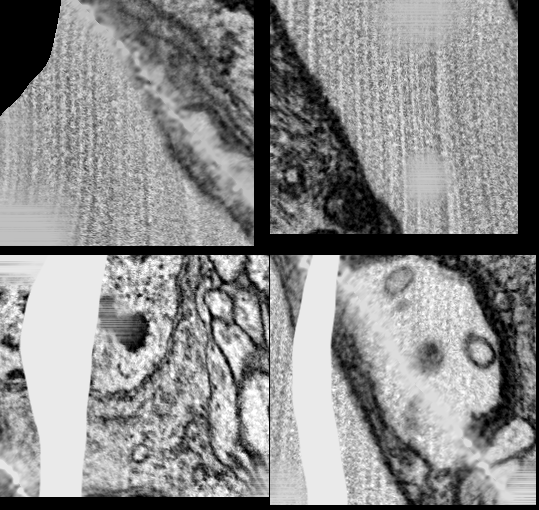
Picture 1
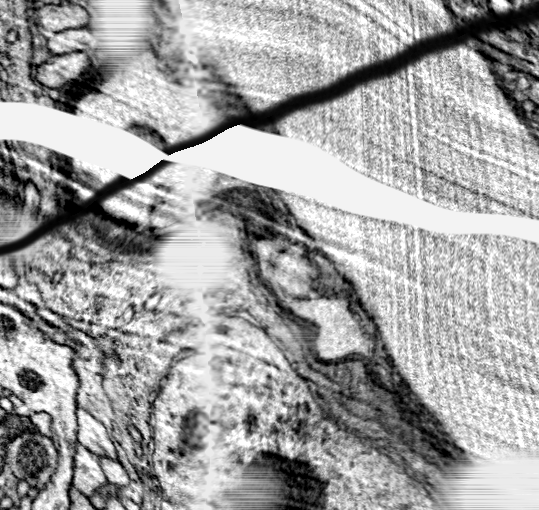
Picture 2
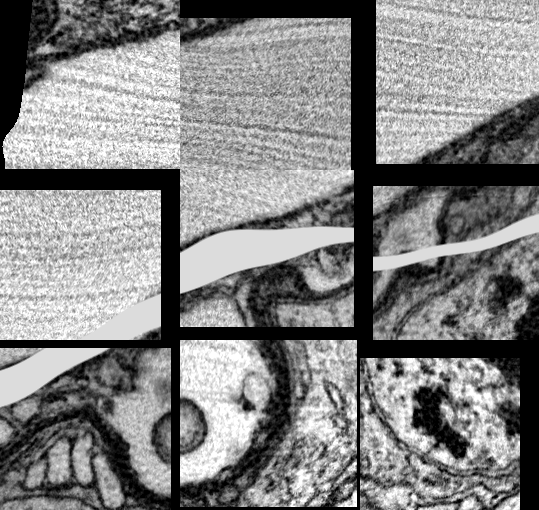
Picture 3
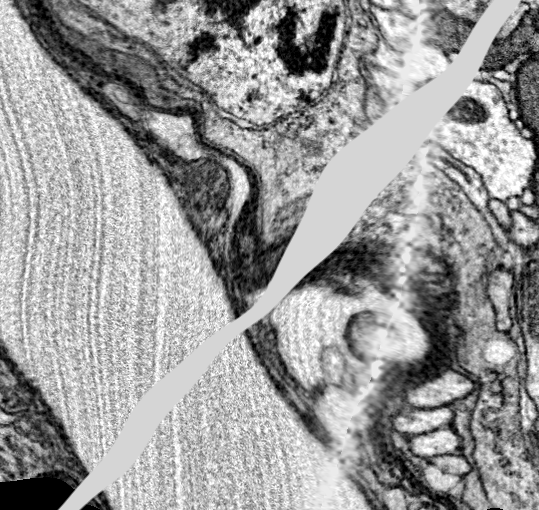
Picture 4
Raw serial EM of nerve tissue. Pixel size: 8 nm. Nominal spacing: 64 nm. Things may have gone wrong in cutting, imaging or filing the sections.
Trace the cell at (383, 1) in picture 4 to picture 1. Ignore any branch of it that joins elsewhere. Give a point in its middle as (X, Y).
(220, 304)

